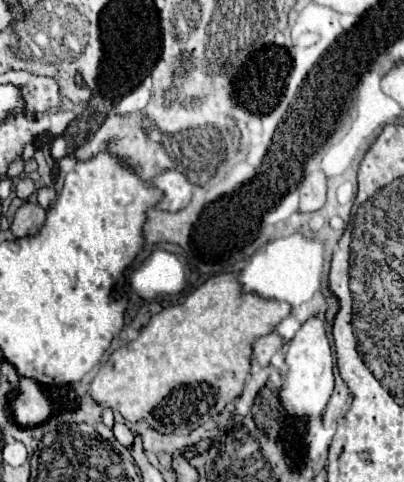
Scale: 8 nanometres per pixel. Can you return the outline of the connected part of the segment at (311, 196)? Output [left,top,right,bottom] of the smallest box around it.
[300,177,326,213]

